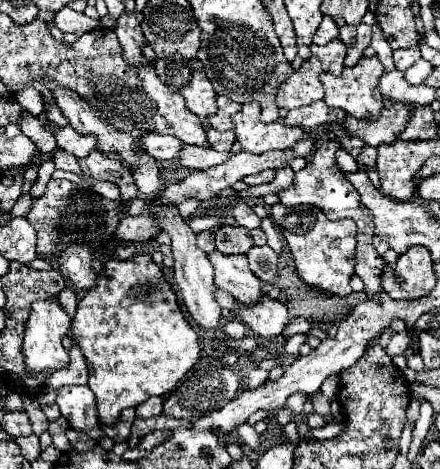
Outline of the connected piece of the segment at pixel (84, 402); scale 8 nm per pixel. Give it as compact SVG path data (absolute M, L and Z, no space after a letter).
M66 386L58 392L56 404L60 414L70 422L74 430L86 432L92 440L102 440L104 432L96 418L94 394L88 386Z

